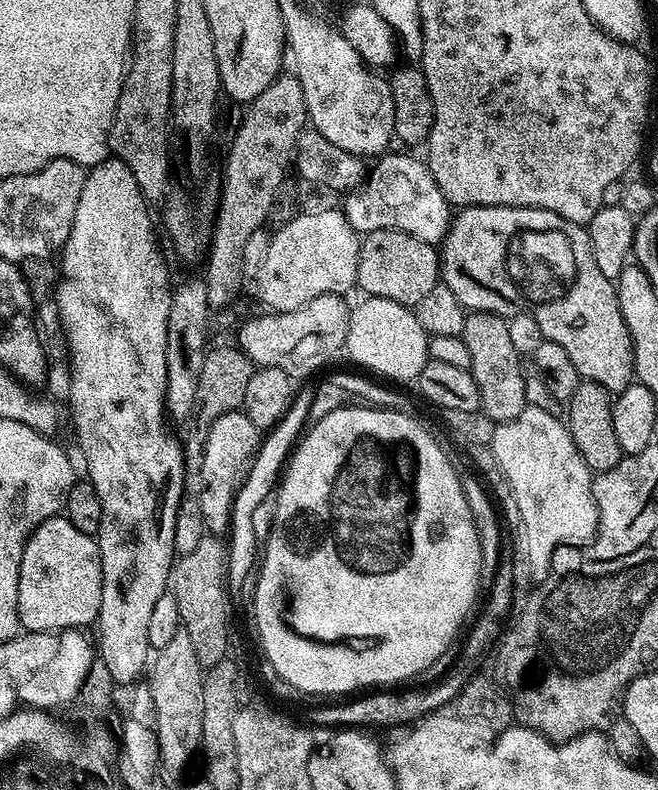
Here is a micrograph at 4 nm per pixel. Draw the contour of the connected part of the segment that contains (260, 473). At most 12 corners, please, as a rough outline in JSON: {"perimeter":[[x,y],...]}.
{"perimeter":[[313,393],[263,437],[232,507],[229,593],[242,591],[258,560],[256,507],[277,483],[308,420]]}

